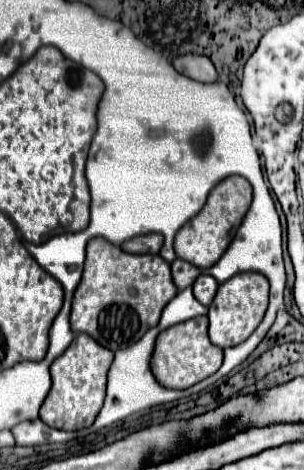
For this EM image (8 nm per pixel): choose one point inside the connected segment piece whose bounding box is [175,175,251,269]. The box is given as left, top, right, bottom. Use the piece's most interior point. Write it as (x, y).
(201, 241)

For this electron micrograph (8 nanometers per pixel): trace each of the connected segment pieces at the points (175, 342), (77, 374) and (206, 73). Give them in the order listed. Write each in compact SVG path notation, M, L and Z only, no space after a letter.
M195 317L161 331L151 355L151 371L155 379L167 389L187 389L213 375L221 363L223 351L207 337L207 317Z
M77 335L71 347L63 355L59 355L51 365L53 385L47 399L41 405L39 419L45 425L63 431L77 431L93 425L97 413L103 407L107 371L111 361L113 361L113 351L101 347L89 335Z
M177 55L173 59L173 67L177 71L181 71L183 75L203 81L203 83L217 81L217 71L215 71L213 63L209 61L209 57L205 57L205 55Z

